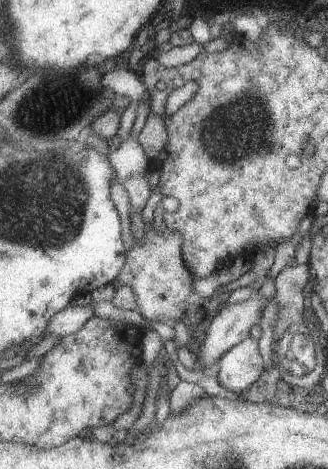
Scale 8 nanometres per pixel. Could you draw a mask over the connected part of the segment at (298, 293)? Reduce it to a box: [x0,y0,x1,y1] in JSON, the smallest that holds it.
[275,260,311,345]

